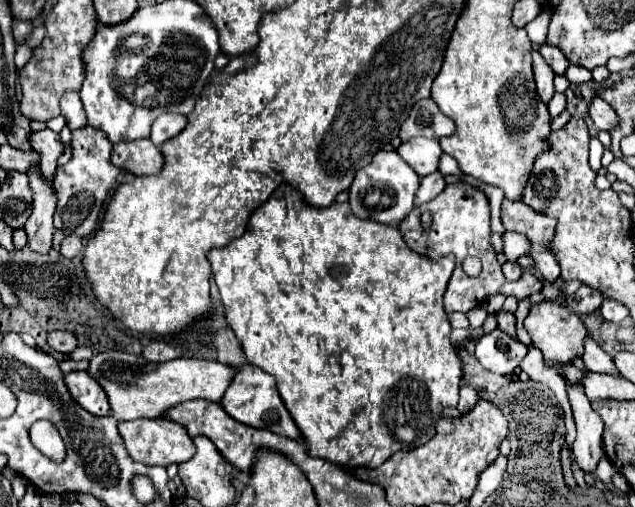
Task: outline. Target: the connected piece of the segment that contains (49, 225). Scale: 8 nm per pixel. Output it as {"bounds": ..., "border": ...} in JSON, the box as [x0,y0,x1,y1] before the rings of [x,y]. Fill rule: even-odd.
{"bounds":[25,167,55,253],"border":[[[31,167],[31,189],[33,189],[33,213],[25,223],[27,231],[27,247],[35,253],[49,253],[53,241],[53,209],[55,209],[55,193],[53,185],[43,181],[39,175],[39,167]]]}

